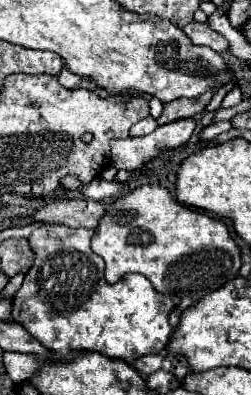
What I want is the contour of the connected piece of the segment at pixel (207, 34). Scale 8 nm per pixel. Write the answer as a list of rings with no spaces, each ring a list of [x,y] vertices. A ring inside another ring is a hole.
[[[192,20],[190,24],[184,26],[184,32],[190,36],[192,44],[206,44],[206,46],[210,46],[212,50],[216,50],[216,52],[220,52],[220,54],[230,50],[228,40],[222,38],[218,32],[214,32],[206,22],[202,24],[202,22]]]

